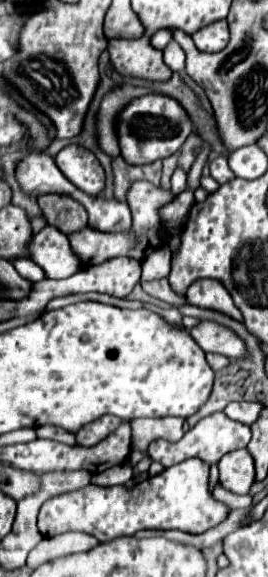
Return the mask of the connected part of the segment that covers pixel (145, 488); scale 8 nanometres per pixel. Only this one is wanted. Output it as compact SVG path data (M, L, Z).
M191 458L173 468L163 470L159 476L145 478L131 490L127 490L125 486L103 488L89 484L81 490L47 500L39 510L37 526L43 536L57 536L63 532L77 530L97 536L99 542L109 542L119 536L133 536L137 530L145 528L177 528L189 534L201 534L221 524L229 516L227 506L211 496L207 482L209 466L197 458Z

